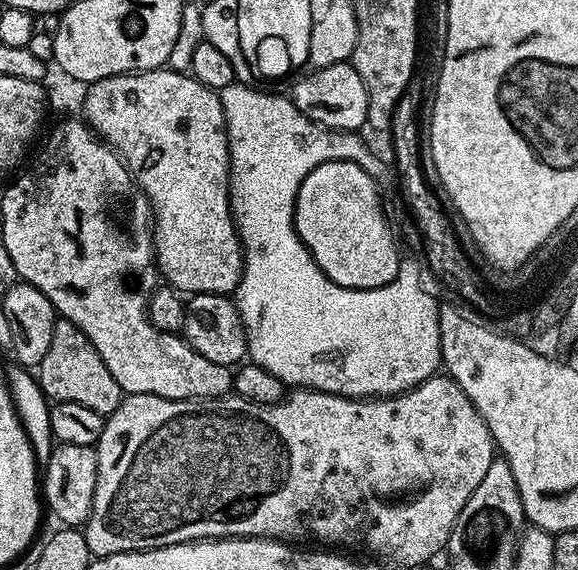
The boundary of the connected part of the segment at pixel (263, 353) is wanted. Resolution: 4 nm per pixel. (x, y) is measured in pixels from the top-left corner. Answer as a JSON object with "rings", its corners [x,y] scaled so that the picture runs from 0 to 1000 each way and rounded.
{"rings":[[[391,156],[381,161],[381,170],[389,200],[389,225],[396,242],[396,365],[403,375],[403,393],[410,396],[410,412],[417,419],[417,439],[424,444],[424,470],[407,512],[407,530],[413,542],[413,556],[420,563],[429,628],[462,654],[483,661],[483,668],[490,668],[502,681],[557,686],[574,693],[592,693],[602,700],[656,700],[668,693],[694,693],[701,686],[709,686],[713,679],[723,679],[734,665],[744,665],[749,658],[758,656],[760,646],[765,642],[763,607],[760,605],[760,556],[756,554],[760,530],[756,532],[754,521],[728,498],[730,463],[725,465],[718,456],[702,453],[689,472],[689,482],[683,489],[675,498],[663,500],[661,505],[638,509],[593,505],[569,491],[555,477],[552,465],[528,435],[507,393],[507,363],[512,360],[514,333],[528,307],[538,304],[547,291],[559,289],[561,284],[569,284],[574,279],[599,279],[618,284],[638,307],[657,309],[659,286],[645,274],[644,261],[623,244],[626,240],[623,235],[607,230],[571,230],[566,223],[540,216],[509,184],[505,172],[495,170],[491,165],[450,156],[439,158],[436,163],[424,163],[431,167],[408,167],[407,161],[408,158]]]}

